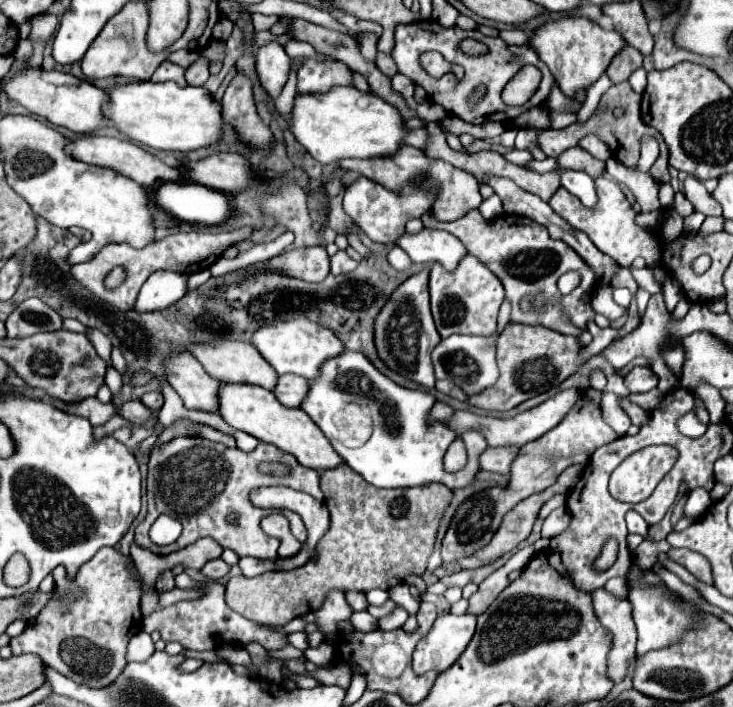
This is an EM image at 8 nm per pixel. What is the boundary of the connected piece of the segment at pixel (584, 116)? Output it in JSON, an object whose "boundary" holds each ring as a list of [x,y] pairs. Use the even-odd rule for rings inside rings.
{"boundary":[[[603,74],[603,76],[586,91],[586,100],[577,113],[577,120],[579,120],[579,122],[587,122],[587,120],[589,120],[589,116],[593,114],[593,110],[597,108],[601,96],[607,92],[609,86],[611,86],[611,80]]]}

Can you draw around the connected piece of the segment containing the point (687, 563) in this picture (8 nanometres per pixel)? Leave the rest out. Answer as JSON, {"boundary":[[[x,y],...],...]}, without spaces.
{"boundary":[[[673,548],[673,550],[669,550],[667,555],[669,556],[669,560],[673,560],[673,562],[677,562],[677,564],[684,566],[700,581],[708,585],[713,584],[710,563],[703,555],[684,548],[678,550],[677,548]]]}

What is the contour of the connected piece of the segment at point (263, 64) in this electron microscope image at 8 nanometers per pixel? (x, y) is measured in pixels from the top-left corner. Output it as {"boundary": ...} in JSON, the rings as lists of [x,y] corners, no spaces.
{"boundary":[[[269,42],[261,46],[255,54],[255,68],[261,80],[261,86],[269,92],[271,98],[277,98],[287,82],[291,58],[279,42]]]}

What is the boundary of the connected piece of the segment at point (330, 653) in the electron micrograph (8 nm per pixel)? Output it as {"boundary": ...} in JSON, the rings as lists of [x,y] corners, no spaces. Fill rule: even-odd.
{"boundary":[[[325,641],[318,647],[309,647],[304,651],[304,658],[317,665],[318,667],[324,667],[329,665],[335,655],[335,645]]]}

